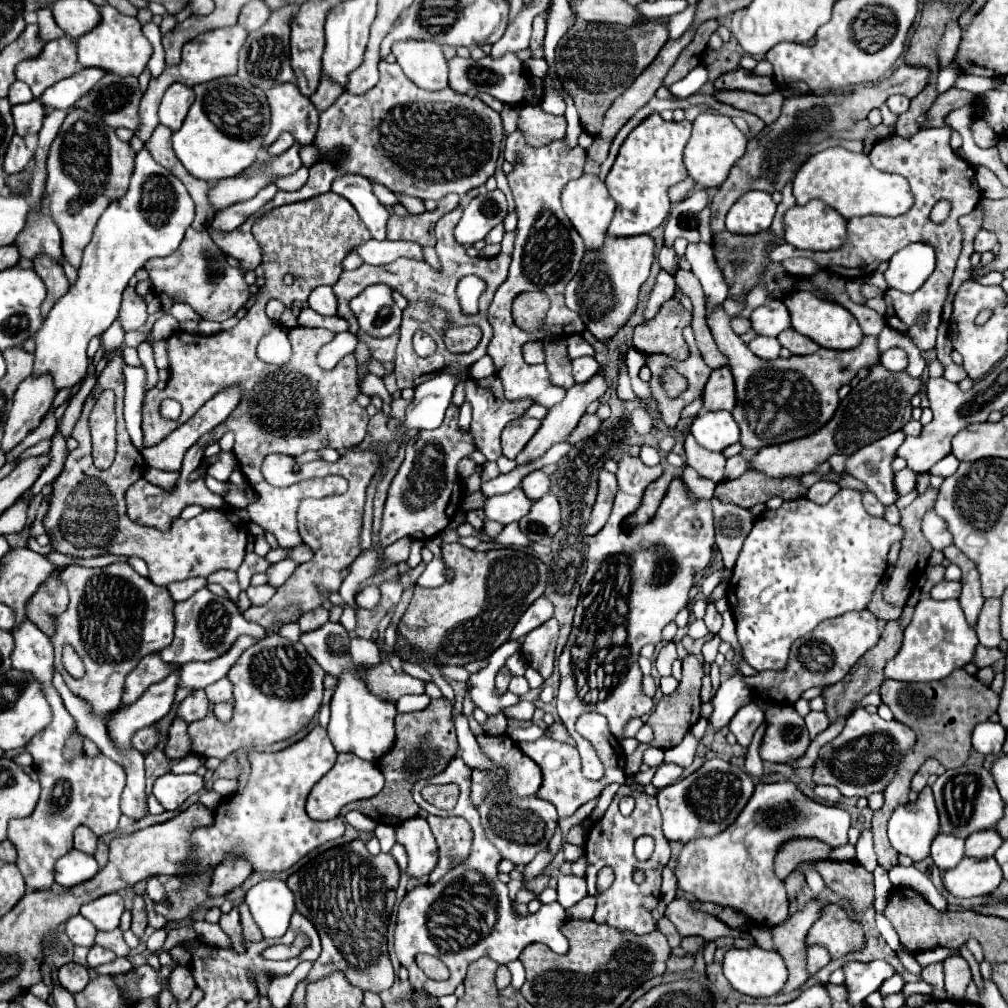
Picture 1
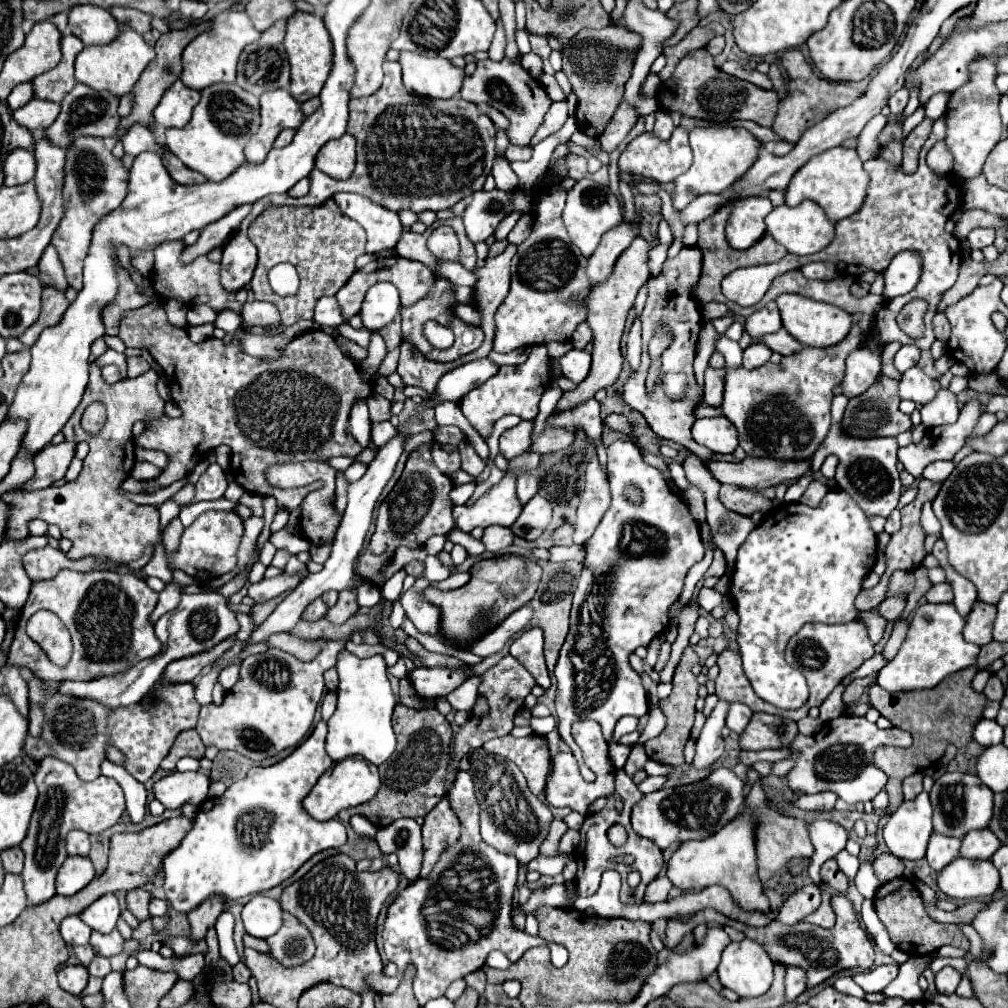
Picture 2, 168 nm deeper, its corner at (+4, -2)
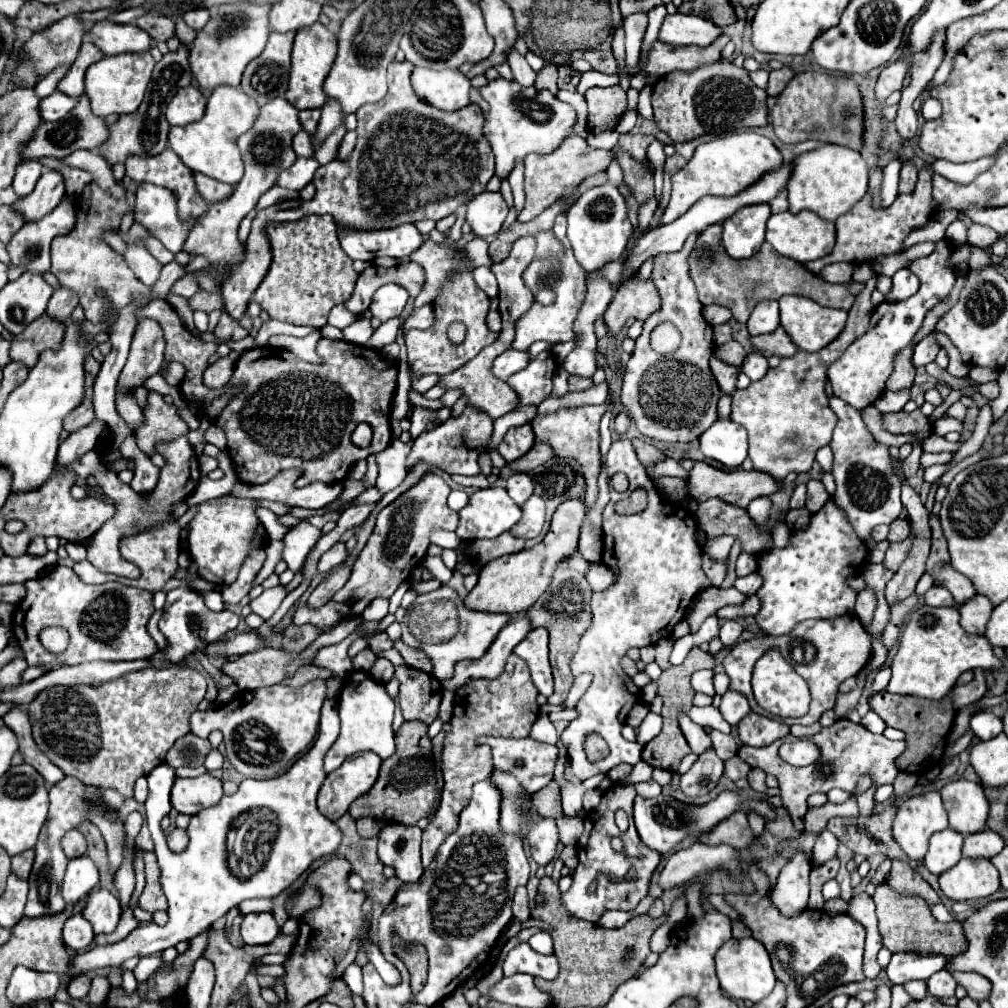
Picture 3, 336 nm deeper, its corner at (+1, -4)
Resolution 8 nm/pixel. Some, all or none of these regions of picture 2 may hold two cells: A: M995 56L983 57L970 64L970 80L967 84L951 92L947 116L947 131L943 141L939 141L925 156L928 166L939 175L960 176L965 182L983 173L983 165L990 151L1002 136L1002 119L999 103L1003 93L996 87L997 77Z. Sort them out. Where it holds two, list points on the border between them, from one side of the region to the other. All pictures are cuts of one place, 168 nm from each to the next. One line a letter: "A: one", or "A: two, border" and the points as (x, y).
A: two, border (943, 140), (952, 156), (953, 173)

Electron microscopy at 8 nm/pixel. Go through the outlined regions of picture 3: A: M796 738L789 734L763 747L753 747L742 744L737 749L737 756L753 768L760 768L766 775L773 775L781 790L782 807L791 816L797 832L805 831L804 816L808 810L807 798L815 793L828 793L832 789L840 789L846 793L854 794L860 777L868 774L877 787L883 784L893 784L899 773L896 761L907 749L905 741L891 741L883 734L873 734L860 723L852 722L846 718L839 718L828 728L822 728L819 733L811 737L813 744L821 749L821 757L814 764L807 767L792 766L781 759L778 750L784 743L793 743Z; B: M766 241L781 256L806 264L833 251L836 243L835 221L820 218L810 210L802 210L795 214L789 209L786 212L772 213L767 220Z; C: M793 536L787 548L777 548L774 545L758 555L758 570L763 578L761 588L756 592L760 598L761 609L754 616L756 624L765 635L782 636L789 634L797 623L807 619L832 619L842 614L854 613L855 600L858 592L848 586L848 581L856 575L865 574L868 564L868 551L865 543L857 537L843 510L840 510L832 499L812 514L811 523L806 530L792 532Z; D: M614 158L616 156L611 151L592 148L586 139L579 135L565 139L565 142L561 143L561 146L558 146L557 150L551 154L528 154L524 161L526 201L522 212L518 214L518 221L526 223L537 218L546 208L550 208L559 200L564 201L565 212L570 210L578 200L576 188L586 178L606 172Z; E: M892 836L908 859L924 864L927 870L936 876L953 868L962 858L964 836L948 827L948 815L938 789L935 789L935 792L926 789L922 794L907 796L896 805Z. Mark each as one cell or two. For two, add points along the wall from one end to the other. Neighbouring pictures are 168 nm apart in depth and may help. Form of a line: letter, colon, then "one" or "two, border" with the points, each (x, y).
A: one
B: one
C: one
D: one
E: two, border (947, 826), (945, 829), (936, 831), (928, 838), (927, 851), (920, 862)

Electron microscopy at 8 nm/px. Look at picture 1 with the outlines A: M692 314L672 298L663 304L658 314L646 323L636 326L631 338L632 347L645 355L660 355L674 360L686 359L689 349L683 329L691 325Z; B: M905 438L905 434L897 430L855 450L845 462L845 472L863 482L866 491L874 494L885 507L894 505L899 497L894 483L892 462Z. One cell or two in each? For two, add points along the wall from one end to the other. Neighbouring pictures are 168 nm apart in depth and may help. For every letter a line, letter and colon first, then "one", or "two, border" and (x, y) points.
A: one
B: one

